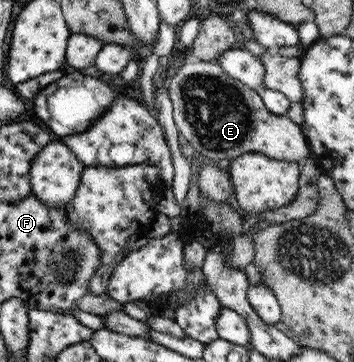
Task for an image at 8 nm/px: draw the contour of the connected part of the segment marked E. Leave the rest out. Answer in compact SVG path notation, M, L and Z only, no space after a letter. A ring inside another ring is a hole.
M190 59L177 68L165 86L171 102L171 117L178 133L186 139L196 154L209 159L210 163L223 164L248 152L264 154L274 160L296 163L301 163L310 156L310 147L300 126L285 115L272 114L264 106L259 91L252 90L239 80L228 76L216 62Z

